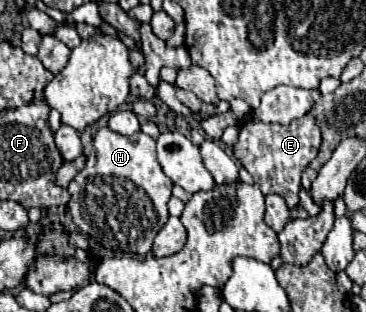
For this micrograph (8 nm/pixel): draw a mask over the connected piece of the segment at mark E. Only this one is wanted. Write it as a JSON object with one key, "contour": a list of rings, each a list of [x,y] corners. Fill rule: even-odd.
{"contour":[[[312,112],[292,120],[290,124],[264,124],[260,120],[246,118],[238,126],[238,140],[232,146],[234,156],[242,162],[242,166],[250,172],[254,182],[260,186],[264,194],[280,194],[288,208],[294,210],[300,204],[300,176],[310,166],[310,162],[318,156],[322,146],[322,134],[316,124]]]}

